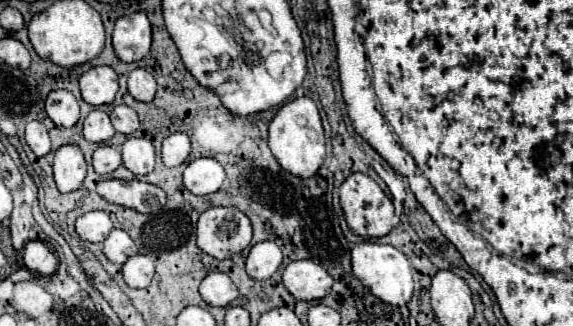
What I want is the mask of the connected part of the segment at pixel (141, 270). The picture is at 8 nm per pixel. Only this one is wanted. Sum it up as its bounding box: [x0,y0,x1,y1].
[122,255,154,289]

